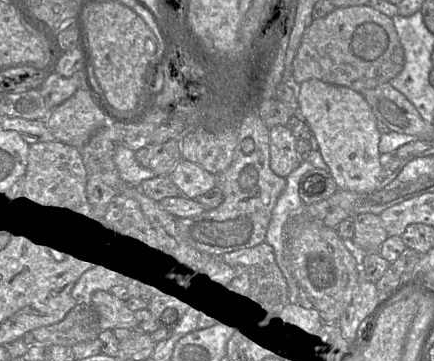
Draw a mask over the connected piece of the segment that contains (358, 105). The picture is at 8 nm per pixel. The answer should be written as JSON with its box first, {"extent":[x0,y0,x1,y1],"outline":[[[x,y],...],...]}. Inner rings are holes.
{"extent":[297,79,383,193],"outline":[[[309,79],[300,84],[297,102],[338,189],[357,193],[374,191],[382,180],[383,167],[380,163],[381,154],[379,152],[381,133],[377,128],[377,118],[363,95],[345,86],[332,85],[318,79]]]}

